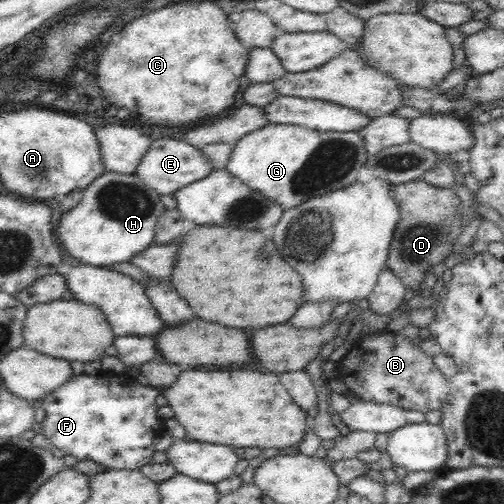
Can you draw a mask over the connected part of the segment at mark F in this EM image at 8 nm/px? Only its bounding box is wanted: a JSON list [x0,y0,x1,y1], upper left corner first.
[42,373,164,469]

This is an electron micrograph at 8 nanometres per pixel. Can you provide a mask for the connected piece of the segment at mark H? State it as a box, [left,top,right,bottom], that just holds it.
[56,171,164,265]

